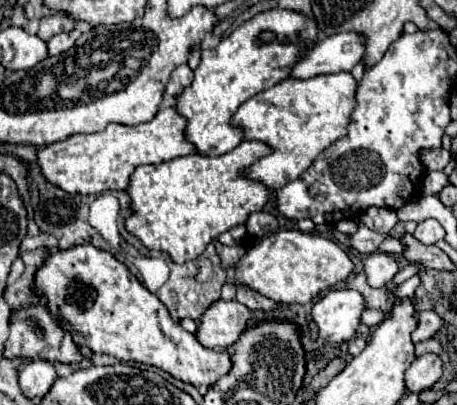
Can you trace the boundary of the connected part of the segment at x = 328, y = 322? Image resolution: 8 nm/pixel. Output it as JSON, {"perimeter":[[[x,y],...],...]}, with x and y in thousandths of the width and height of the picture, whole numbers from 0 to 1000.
{"perimeter":[[[726,714],[687,748],[683,788],[700,812],[700,832],[713,847],[735,852],[775,832],[796,763],[801,753],[788,719]]]}

